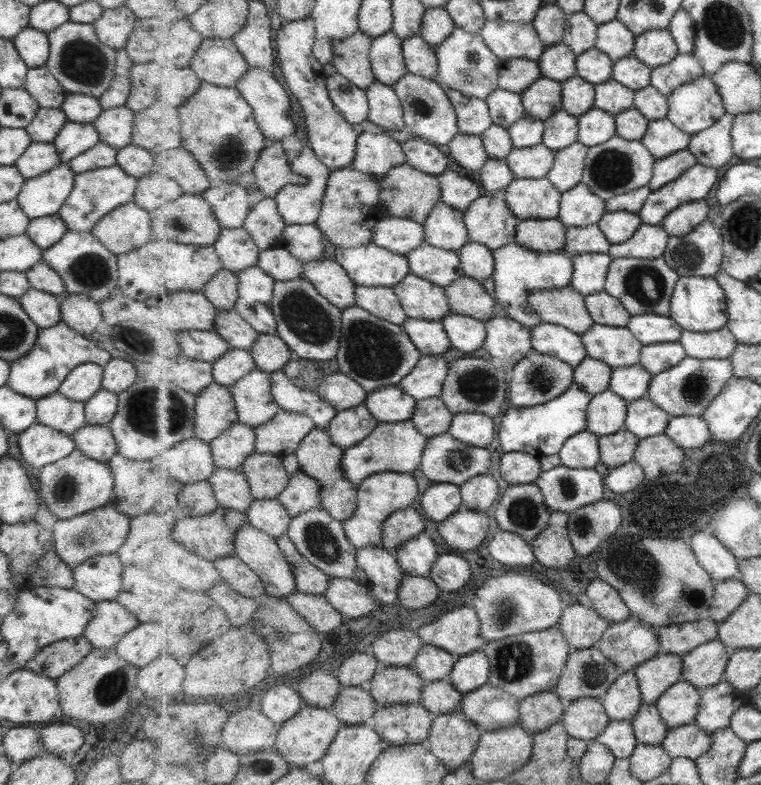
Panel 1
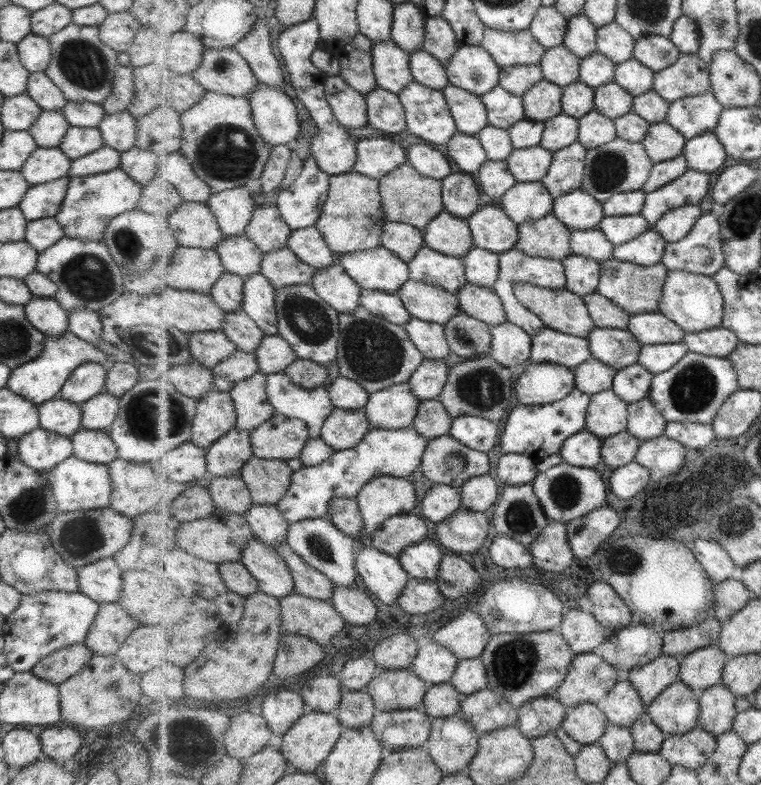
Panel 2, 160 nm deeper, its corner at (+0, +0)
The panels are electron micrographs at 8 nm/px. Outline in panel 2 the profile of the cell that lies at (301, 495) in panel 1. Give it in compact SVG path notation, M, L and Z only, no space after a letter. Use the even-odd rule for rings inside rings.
M413 426L399 430L371 428L355 448L336 450L332 458L324 463L294 471L292 486L276 506L290 523L309 518L328 518L329 505L334 498L356 498L371 479L385 475L407 479L411 474L419 472L428 441Z

